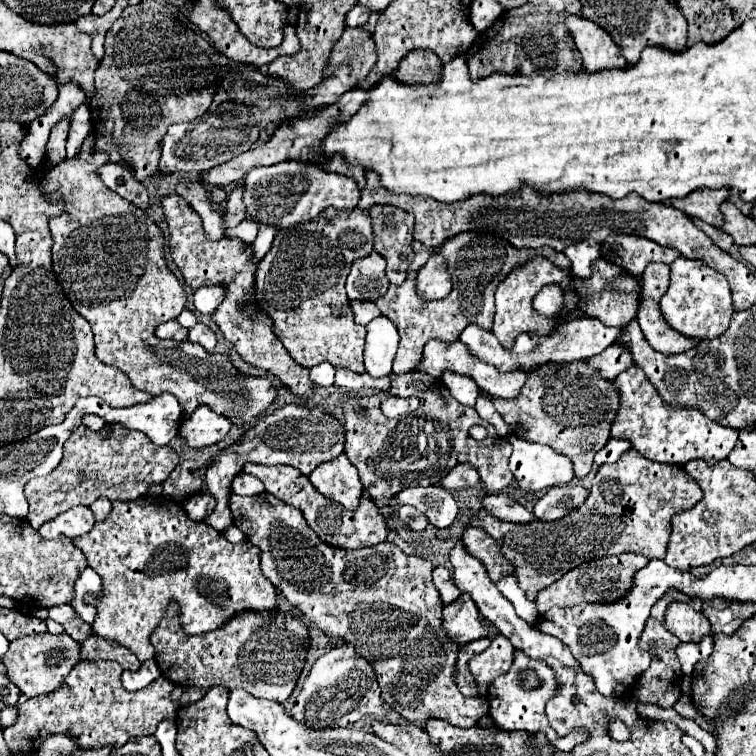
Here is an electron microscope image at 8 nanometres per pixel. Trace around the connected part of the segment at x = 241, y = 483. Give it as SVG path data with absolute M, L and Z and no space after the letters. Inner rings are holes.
M241 474L233 482L233 492L241 494L241 496L255 496L255 494L259 494L263 490L265 490L263 484L255 476L249 476L249 474Z

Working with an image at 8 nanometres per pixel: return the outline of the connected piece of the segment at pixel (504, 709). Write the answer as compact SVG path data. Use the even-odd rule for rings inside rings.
M517 650L511 670L505 676L499 676L487 690L487 700L491 706L489 716L493 718L495 726L501 730L525 730L525 732L543 730L551 740L551 726L549 726L549 720L545 718L545 702L551 698L551 694L555 694L555 680L553 680L551 668L543 666L543 662L527 662L525 654ZM527 670L531 670L541 680L541 686L537 688L523 686L523 676Z

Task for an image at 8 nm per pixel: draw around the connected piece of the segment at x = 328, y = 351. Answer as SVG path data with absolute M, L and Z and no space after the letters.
M325 210L323 214L319 214L319 218L307 222L307 226L299 226L299 230L277 232L271 250L257 264L255 270L255 300L259 310L273 320L273 332L297 364L313 368L321 362L329 362L333 366L345 366L355 372L365 372L365 328L355 324L353 320L351 306L345 294L345 278L349 274L351 262L371 252L373 230L367 210Z

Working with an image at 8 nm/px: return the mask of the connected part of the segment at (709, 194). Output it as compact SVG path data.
M699 188L691 194L687 194L687 198L675 198L669 204L675 206L677 210L685 212L687 216L697 216L703 222L721 228L723 226L723 214L719 210L719 206L729 198L729 190L727 188Z

